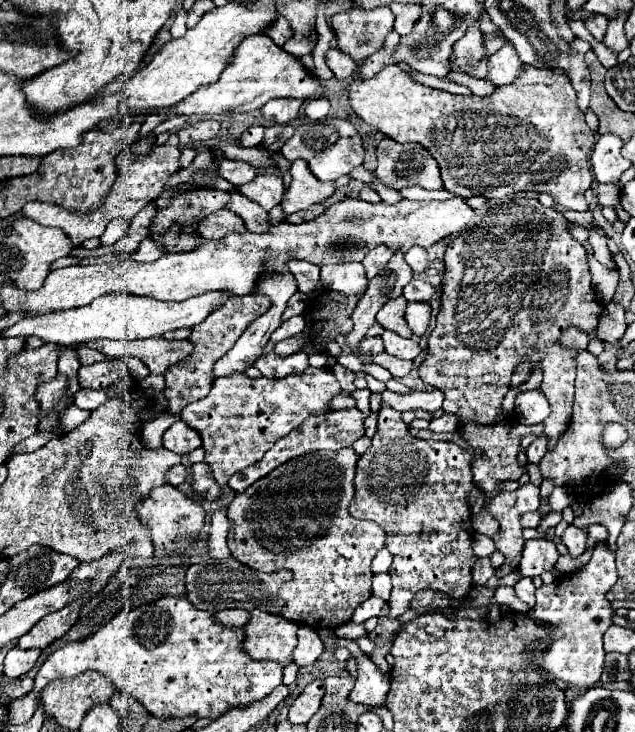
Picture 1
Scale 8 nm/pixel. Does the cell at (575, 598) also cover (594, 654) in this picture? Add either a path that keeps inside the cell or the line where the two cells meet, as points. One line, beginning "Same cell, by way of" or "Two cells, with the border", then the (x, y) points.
Same cell, by way of (566, 610), (586, 656)

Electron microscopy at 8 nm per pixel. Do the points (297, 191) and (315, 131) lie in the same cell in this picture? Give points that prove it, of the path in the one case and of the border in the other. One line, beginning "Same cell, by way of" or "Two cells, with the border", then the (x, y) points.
Two cells, with the border (291, 163), (294, 160), (306, 160), (307, 167), (309, 167), (309, 169), (314, 173), (314, 176), (318, 180), (321, 180), (325, 183), (333, 183)

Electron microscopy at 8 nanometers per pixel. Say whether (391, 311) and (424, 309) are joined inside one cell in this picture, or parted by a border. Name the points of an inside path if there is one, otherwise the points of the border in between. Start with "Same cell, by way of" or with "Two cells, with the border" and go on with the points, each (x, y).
Two cells, with the border (409, 303), (406, 308), (405, 319), (408, 323), (408, 326), (410, 327), (410, 330), (413, 333)

